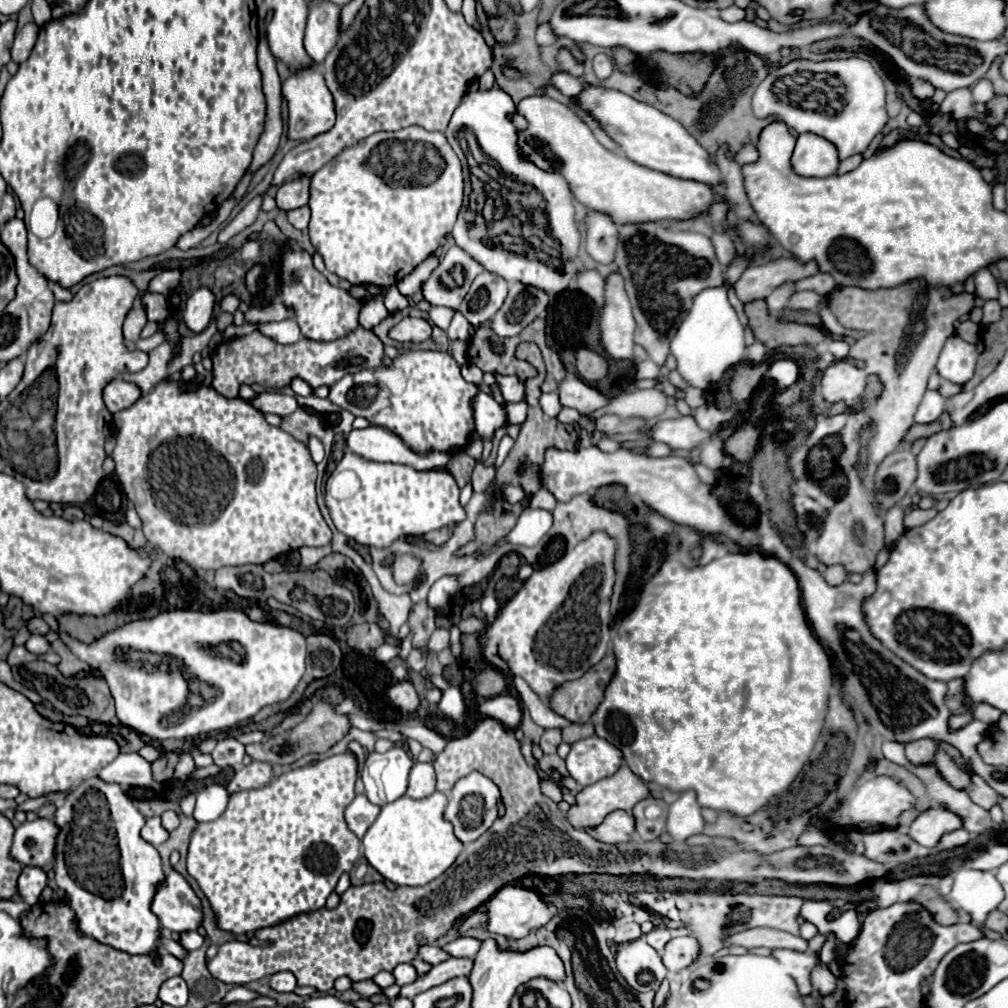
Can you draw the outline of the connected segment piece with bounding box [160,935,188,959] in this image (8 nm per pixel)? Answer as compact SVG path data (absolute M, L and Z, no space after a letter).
M168 935L166 937L162 937L160 939L160 943L162 943L162 947L166 947L174 957L178 957L178 959L184 959L186 955L188 955L188 951L180 945L180 943L176 943L176 941L172 941Z

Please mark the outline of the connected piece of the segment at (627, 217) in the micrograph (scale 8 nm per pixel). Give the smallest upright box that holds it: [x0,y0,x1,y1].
[518,97,730,229]

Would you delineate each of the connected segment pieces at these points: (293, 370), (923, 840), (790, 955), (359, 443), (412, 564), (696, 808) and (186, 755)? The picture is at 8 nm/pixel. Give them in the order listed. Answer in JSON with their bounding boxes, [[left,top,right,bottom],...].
[[212,327,384,397],[910,809,960,847],[772,949,818,995],[346,427,452,471],[394,555,420,585],[666,791,704,841],[172,752,196,783]]

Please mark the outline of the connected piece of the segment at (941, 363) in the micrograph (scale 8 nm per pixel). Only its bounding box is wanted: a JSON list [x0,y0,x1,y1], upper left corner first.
[936,335,978,385]

